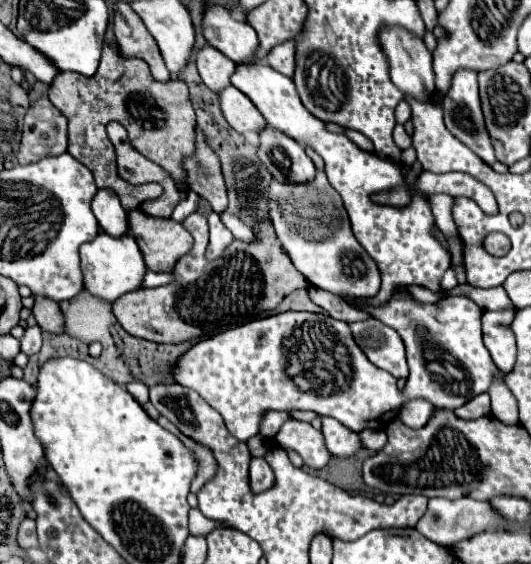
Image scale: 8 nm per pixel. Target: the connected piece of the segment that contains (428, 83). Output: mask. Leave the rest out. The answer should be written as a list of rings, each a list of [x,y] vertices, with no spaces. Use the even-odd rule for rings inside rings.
[[[380,28],[378,38],[382,42],[382,48],[388,56],[390,66],[390,80],[406,94],[414,96],[416,100],[428,100],[436,92],[434,86],[434,72],[432,72],[432,54],[428,52],[422,38],[416,34],[404,30],[404,28]]]

